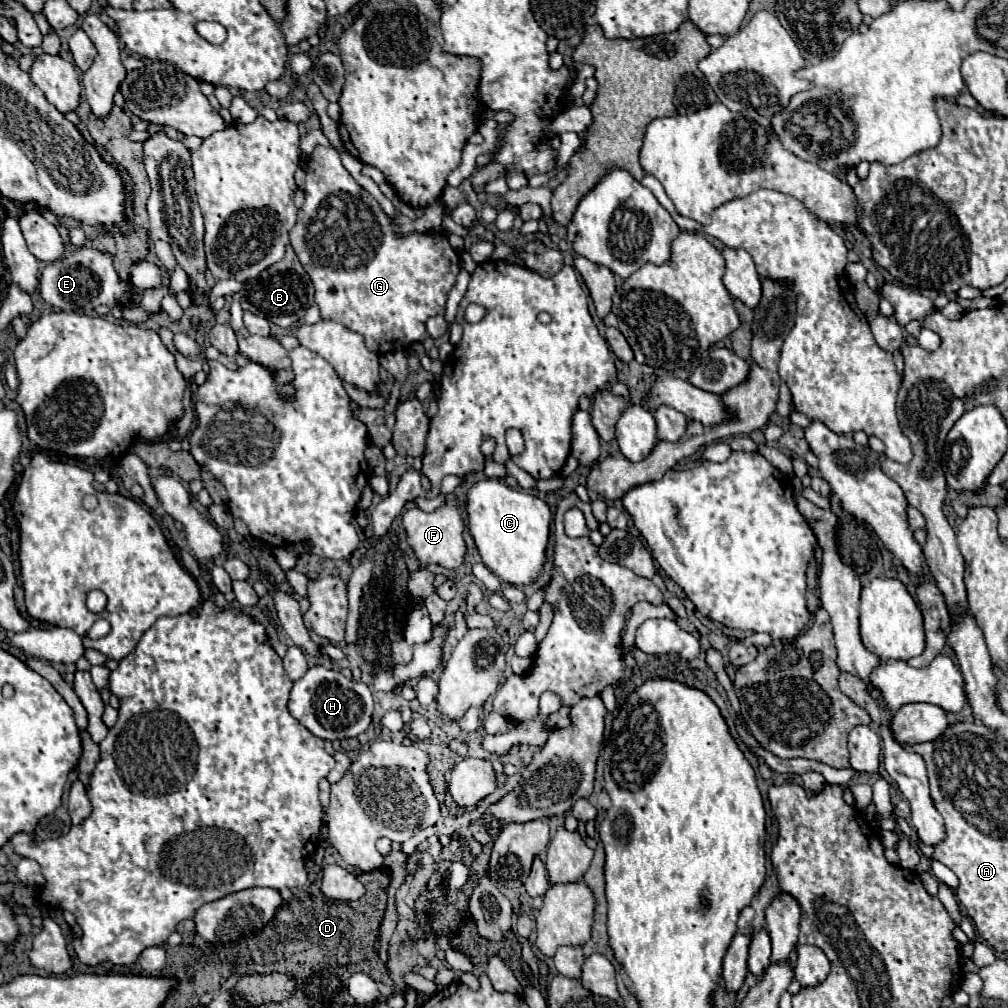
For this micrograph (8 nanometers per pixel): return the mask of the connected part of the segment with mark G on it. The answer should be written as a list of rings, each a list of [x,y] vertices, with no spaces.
[[[317,145],[305,179],[305,205],[299,209],[299,221],[289,231],[291,245],[301,259],[315,287],[315,303],[323,319],[341,323],[345,329],[365,337],[365,345],[377,353],[405,351],[413,343],[423,343],[429,335],[425,321],[445,313],[447,295],[455,285],[461,259],[443,233],[409,233],[397,235],[391,217],[387,217],[377,199],[365,191],[351,173],[341,165],[339,151]]]

